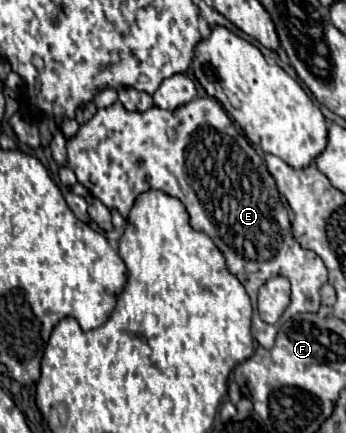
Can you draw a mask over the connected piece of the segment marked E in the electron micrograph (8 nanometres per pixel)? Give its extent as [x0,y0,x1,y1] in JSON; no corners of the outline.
[67,97,327,349]

